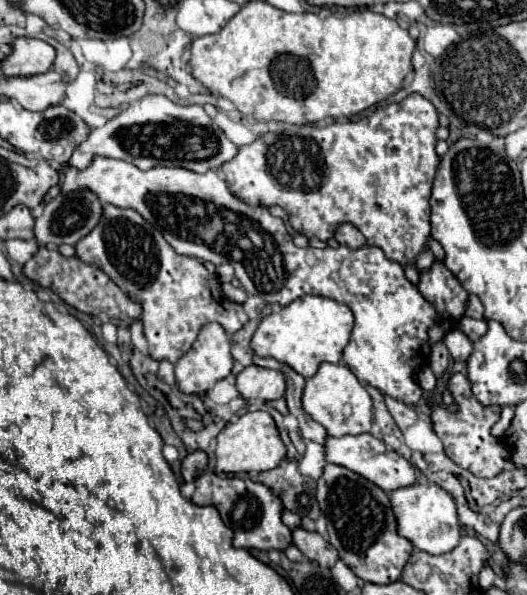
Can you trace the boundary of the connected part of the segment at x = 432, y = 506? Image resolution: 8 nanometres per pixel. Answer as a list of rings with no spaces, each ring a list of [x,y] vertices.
[[[419,479],[409,487],[401,487],[389,493],[393,515],[397,521],[397,533],[413,543],[413,547],[427,551],[431,555],[441,555],[451,551],[459,543],[459,519],[453,497],[427,479]]]

